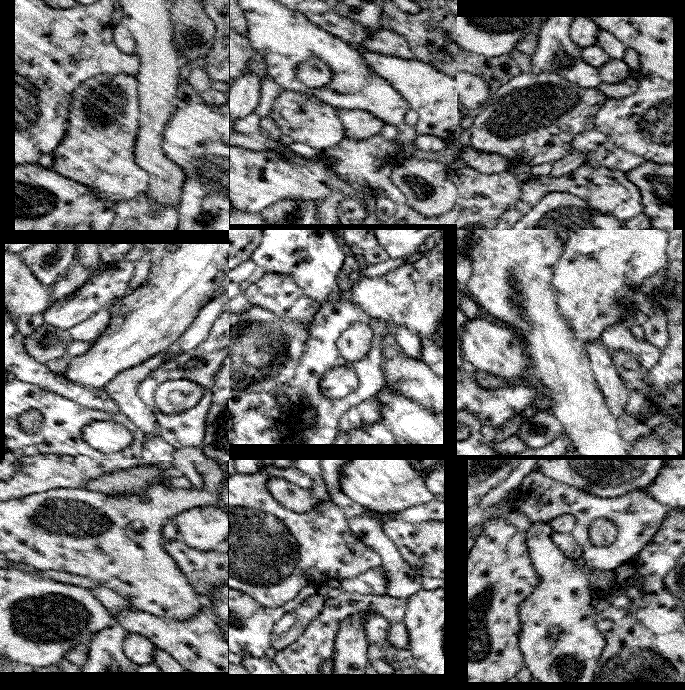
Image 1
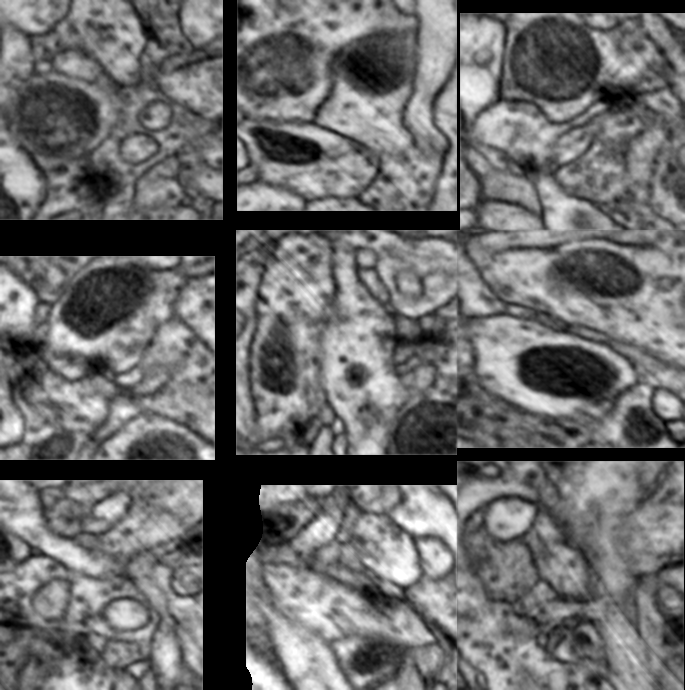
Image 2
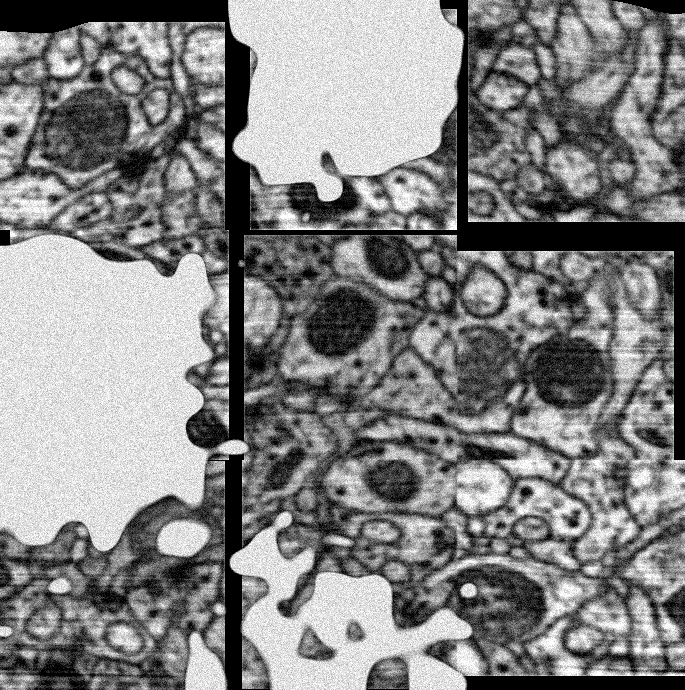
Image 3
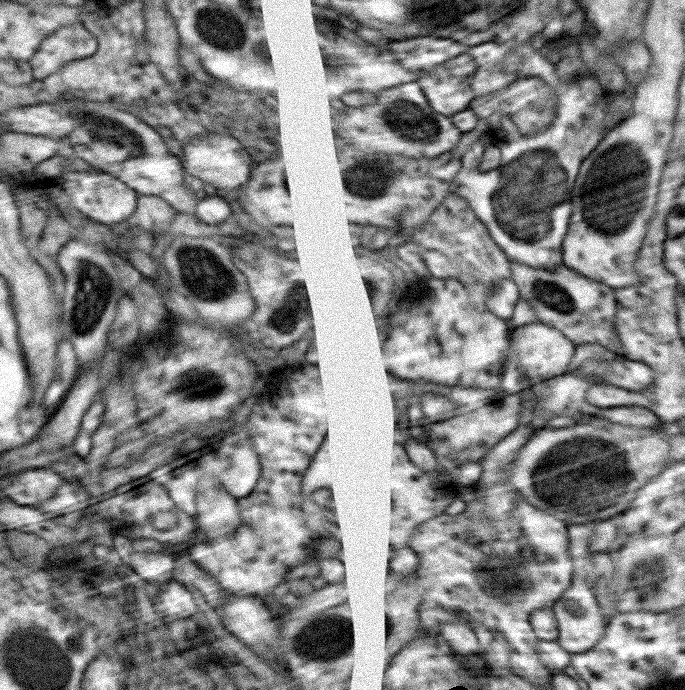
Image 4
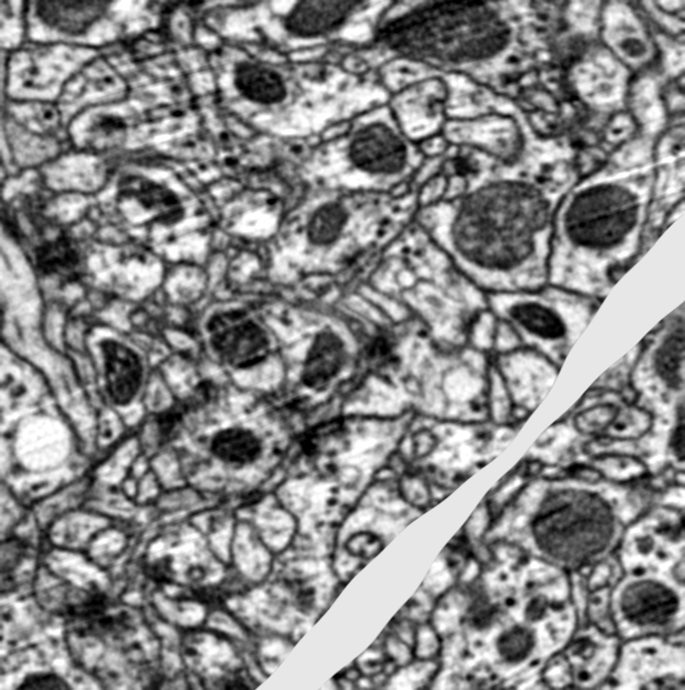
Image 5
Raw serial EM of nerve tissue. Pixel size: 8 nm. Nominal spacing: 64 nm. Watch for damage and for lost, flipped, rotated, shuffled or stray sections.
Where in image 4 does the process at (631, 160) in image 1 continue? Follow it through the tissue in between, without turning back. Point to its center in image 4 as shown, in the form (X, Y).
(455, 231)

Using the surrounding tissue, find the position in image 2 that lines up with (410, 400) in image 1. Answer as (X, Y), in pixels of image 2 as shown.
(204, 161)

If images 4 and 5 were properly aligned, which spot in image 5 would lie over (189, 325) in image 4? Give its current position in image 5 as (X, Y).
(224, 391)

